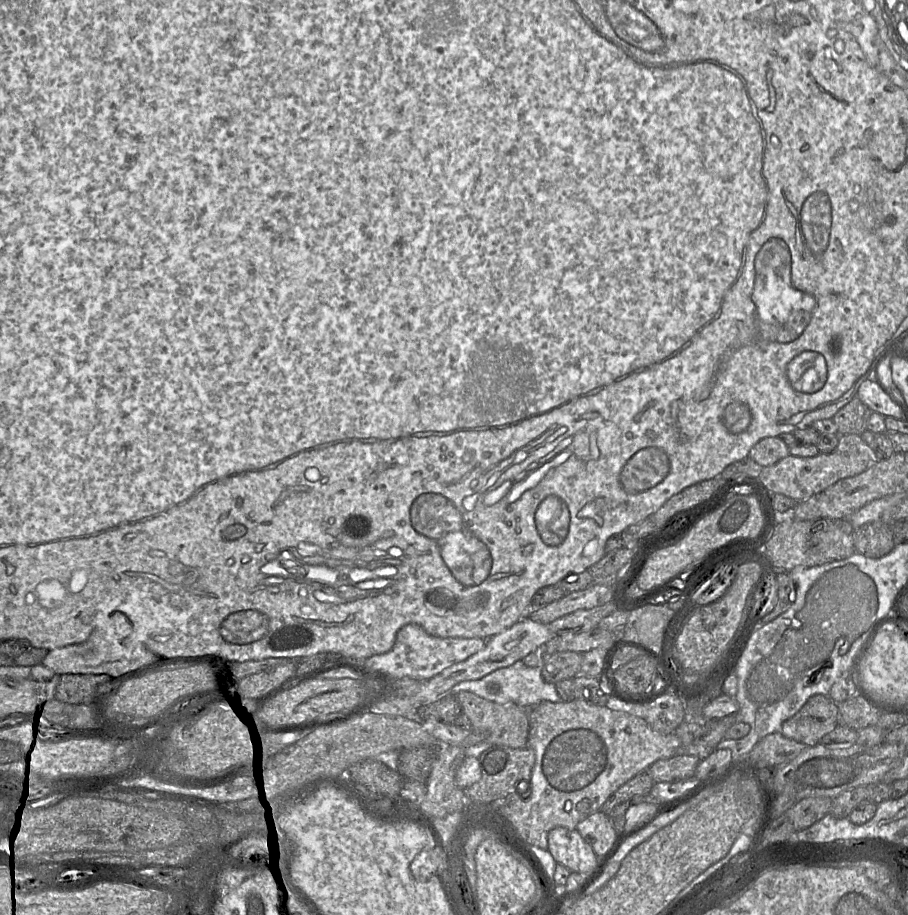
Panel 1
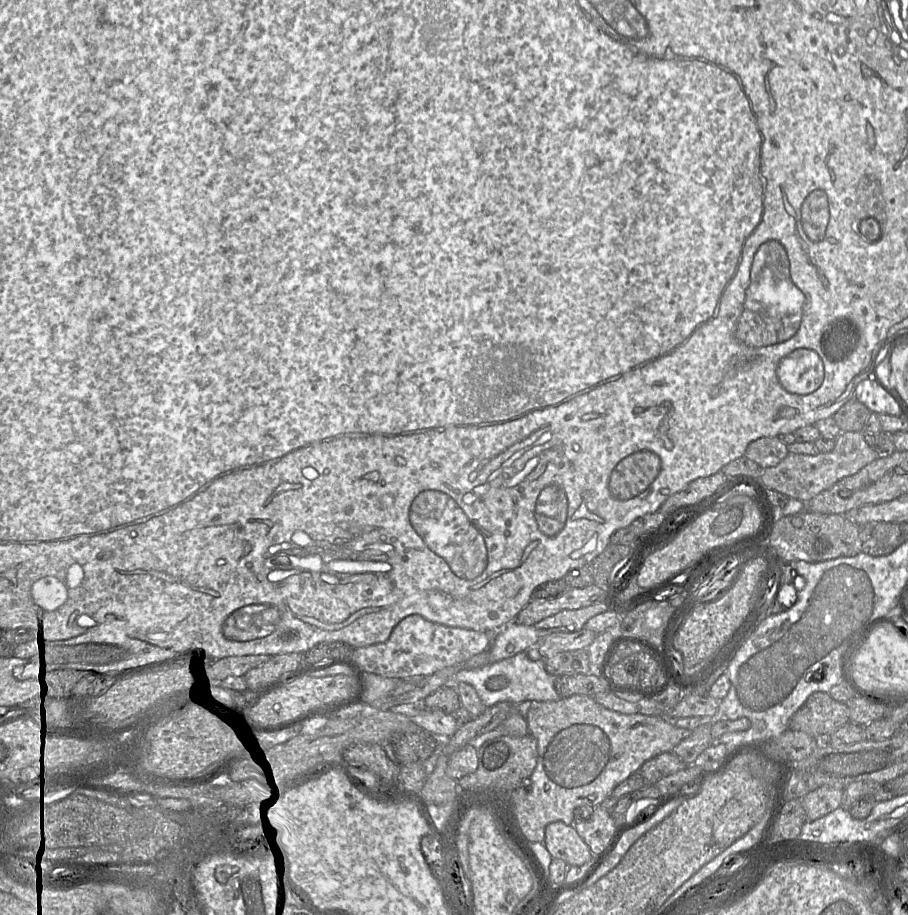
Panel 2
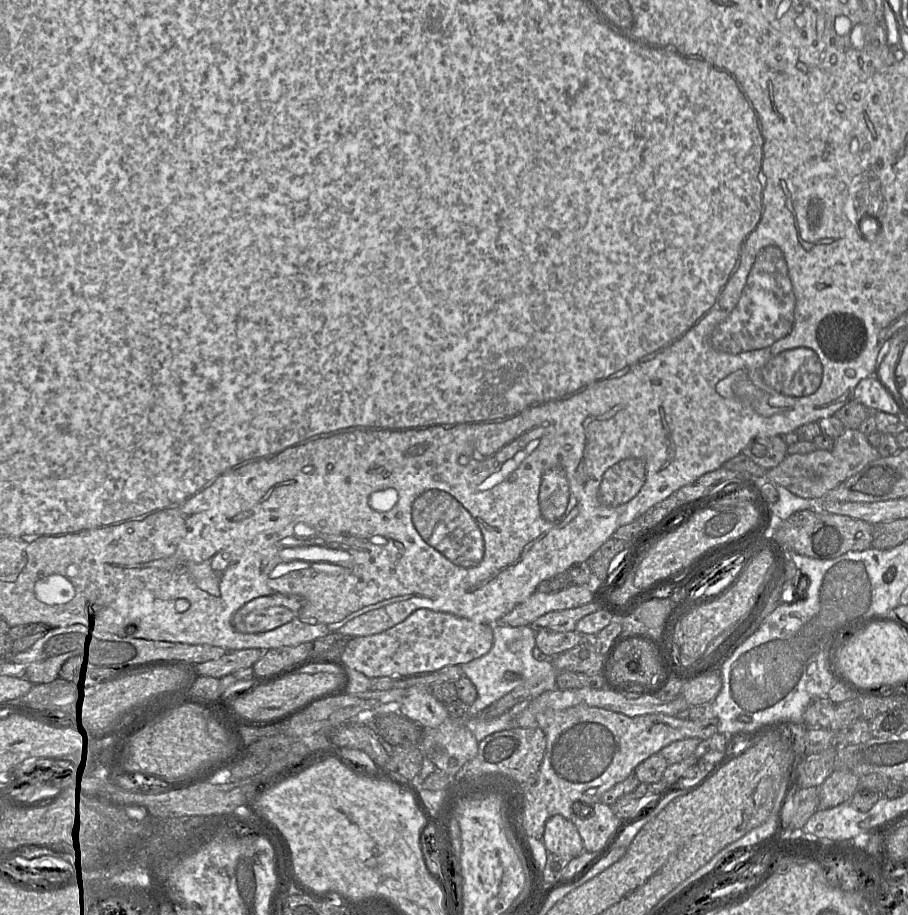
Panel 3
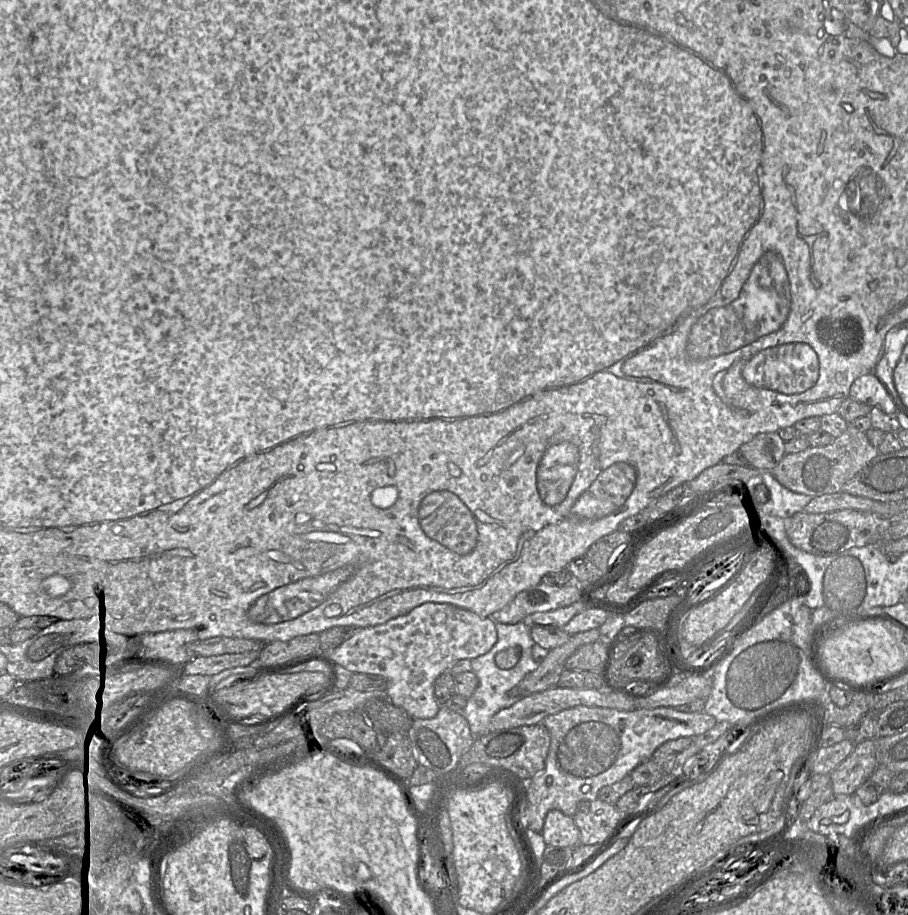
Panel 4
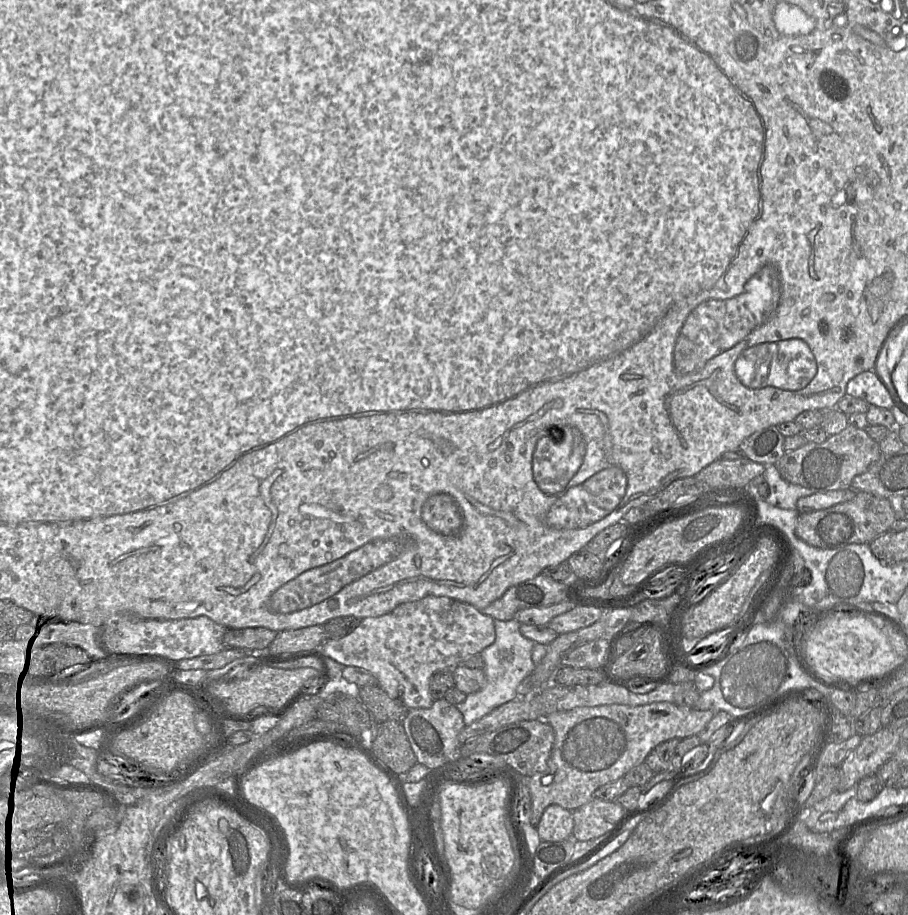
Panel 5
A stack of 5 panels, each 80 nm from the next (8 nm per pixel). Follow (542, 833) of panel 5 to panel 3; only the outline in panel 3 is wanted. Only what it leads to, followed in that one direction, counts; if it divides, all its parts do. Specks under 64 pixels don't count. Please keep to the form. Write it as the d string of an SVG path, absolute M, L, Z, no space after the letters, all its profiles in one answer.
M559 814L547 819L543 843L550 853L560 857L576 857L584 852L584 844L576 826Z

